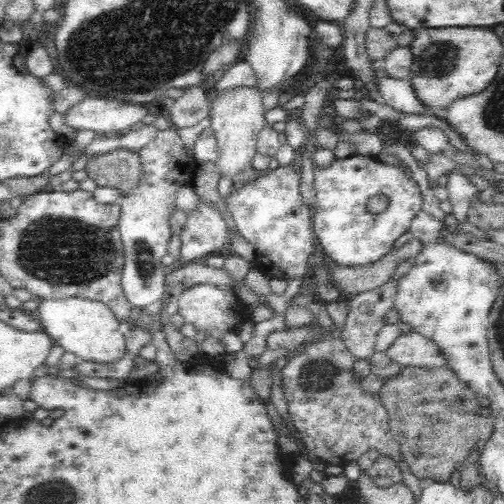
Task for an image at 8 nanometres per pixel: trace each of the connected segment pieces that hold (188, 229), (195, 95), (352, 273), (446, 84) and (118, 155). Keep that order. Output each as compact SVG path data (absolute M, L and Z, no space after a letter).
M202 201L199 209L187 218L184 230L181 230L181 258L183 263L203 262L212 254L224 249L230 236L230 229L218 210L208 202Z
M194 86L185 89L182 97L174 101L173 106L166 111L174 128L194 126L210 117L211 103L207 95Z
M412 238L398 251L390 251L378 262L357 267L335 267L330 275L342 297L351 297L386 284L392 279L394 268L400 262L414 259L422 250L422 243Z
M448 27L433 28L417 31L414 41L411 43L413 52L413 63L410 68L410 81L418 101L426 108L433 110L437 116L443 117L446 110L454 102L470 97L475 94L483 93L496 78L503 48L501 38L494 32L486 30L484 27Z
M126 148L100 155L92 159L85 168L97 186L113 186L122 190L122 196L136 186L142 174L138 153Z

